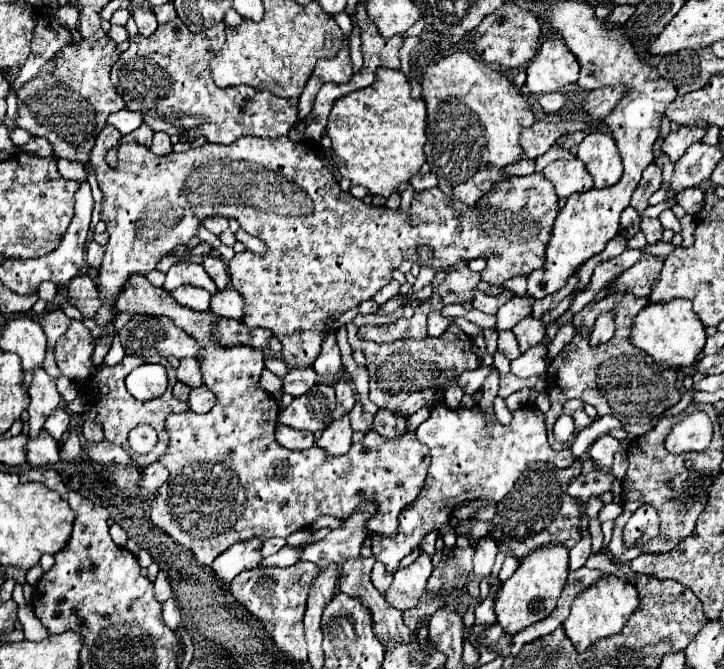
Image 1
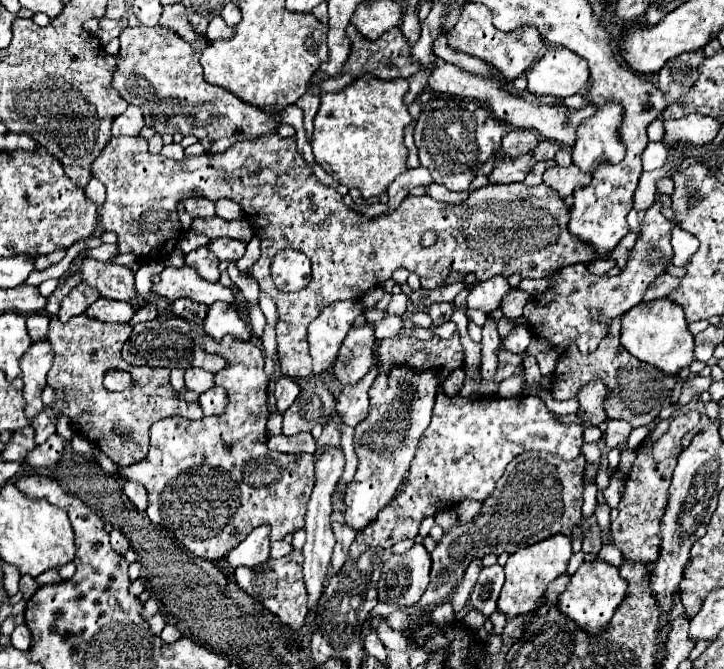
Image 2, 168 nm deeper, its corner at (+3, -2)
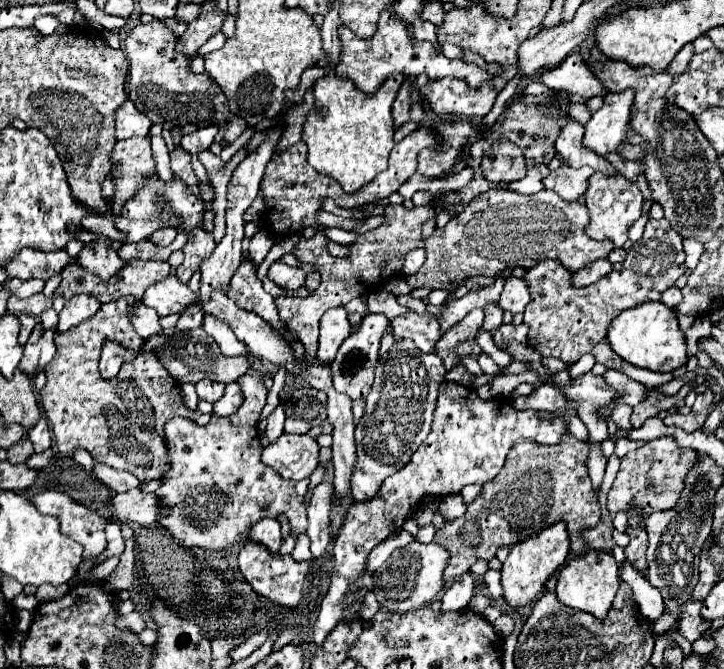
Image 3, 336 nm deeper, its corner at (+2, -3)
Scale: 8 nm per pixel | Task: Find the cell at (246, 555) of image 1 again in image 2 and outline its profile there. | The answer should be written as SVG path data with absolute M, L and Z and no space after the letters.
M258 526L254 528L244 542L240 542L228 556L226 562L230 568L248 566L254 568L258 564L264 564L266 558L270 558L270 526Z

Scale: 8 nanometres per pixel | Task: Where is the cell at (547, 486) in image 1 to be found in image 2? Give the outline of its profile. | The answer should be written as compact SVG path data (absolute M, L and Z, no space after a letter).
M524 452L516 456L504 476L498 480L494 494L482 502L482 512L472 522L456 522L452 530L444 534L438 542L436 550L432 552L432 572L430 584L422 594L420 608L430 610L438 604L448 602L454 596L454 588L458 588L468 564L474 558L482 558L486 554L500 556L502 552L514 554L520 548L532 546L542 542L554 534L570 536L574 526L582 526L584 544L582 550L586 554L598 554L602 548L602 536L596 518L582 520L582 470L584 470L584 456L576 460L562 460L558 456L550 456L546 452Z

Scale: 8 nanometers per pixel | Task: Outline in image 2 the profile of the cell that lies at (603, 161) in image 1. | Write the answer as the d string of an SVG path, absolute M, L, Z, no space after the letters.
M608 102L592 118L586 118L578 128L578 138L572 148L572 162L582 172L594 174L598 164L618 164L624 158L624 144L618 140L622 108Z

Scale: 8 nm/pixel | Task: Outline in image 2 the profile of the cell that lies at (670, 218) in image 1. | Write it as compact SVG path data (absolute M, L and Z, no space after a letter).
M674 226L672 228L672 248L674 248L674 264L684 266L690 260L690 256L698 250L698 240L690 232Z

